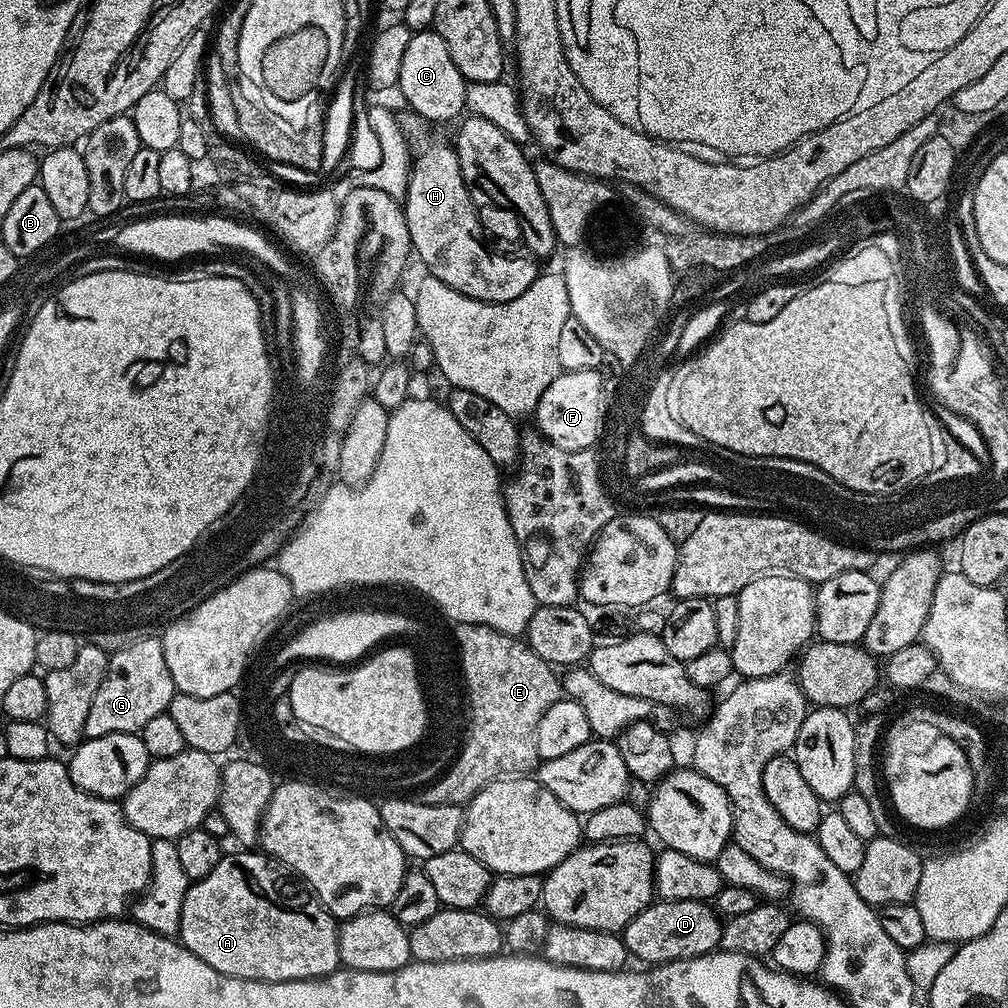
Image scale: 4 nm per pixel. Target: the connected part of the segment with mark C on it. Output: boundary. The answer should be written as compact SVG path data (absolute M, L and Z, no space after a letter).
M435 30L412 33L406 46L406 54L402 57L398 92L404 95L405 102L422 119L433 120L436 124L444 124L452 119L455 121L465 111L468 86L469 83L458 70L458 66L454 66L454 58L450 58L450 49L446 47L442 34Z

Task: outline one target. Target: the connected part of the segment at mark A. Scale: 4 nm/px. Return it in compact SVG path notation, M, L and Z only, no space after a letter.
M236 850L221 855L218 866L206 874L206 878L193 880L186 890L186 898L182 898L182 922L180 923L179 941L185 948L189 948L206 966L214 966L227 976L242 978L243 980L261 980L262 982L290 982L291 980L318 980L328 976L341 967L340 955L338 954L338 921L329 914L327 908L316 899L315 895L293 873L281 866L271 856L260 850Z

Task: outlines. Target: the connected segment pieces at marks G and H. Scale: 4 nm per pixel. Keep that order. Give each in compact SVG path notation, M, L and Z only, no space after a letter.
M151 634L143 640L125 643L122 650L109 655L102 686L98 686L98 694L94 694L94 702L90 702L90 714L86 714L85 737L102 738L119 732L138 734L150 718L167 712L176 693L170 669L166 666L163 639Z
M428 140L421 146L417 156L415 153L408 173L408 188L402 197L402 207L406 226L410 230L413 253L417 257L420 255L421 262L428 267L425 269L442 282L446 282L446 286L475 300L491 304L505 304L518 298L518 294L522 294L522 290L526 290L535 282L538 275L535 259L524 254L503 256L500 252L491 252L484 245L486 243L484 230L480 227L476 207L472 205L472 199L466 190L466 182L462 178L456 149L451 143L443 144L440 140Z

